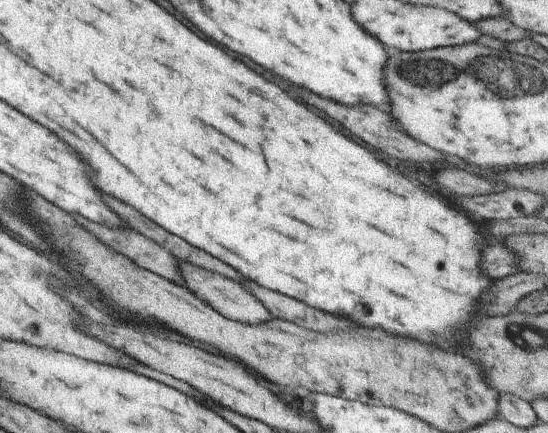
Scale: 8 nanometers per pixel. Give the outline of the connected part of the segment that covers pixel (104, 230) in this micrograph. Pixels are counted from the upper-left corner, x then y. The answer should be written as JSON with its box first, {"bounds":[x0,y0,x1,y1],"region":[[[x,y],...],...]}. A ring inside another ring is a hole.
{"bounds":[80,220,184,287],"region":[[[90,220],[80,222],[84,224],[86,231],[90,231],[96,239],[100,239],[100,243],[128,257],[140,269],[146,269],[170,283],[184,287],[184,279],[178,271],[178,260],[160,245],[146,239],[128,226],[104,227]]]}

